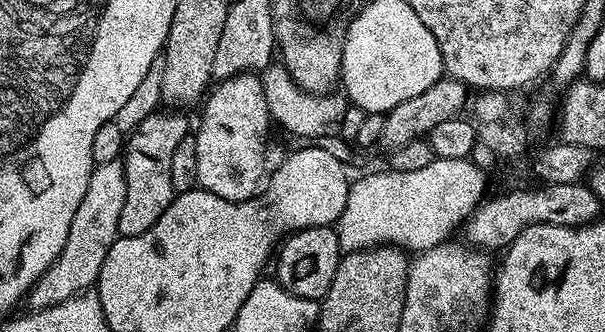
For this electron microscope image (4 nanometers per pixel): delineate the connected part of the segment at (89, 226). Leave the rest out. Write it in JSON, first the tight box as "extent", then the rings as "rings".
{"extent":[27,159,126,311],"rings":[[[121,159],[94,166],[87,193],[83,193],[83,201],[79,201],[75,217],[71,217],[71,231],[59,257],[55,257],[53,264],[33,282],[29,291],[27,303],[30,303],[33,311],[59,305],[82,291],[90,290],[96,284],[103,261],[107,257],[107,249],[111,249],[111,245],[119,237],[119,213],[123,213],[126,195],[125,165]]]}

